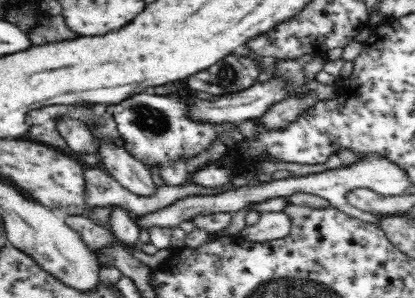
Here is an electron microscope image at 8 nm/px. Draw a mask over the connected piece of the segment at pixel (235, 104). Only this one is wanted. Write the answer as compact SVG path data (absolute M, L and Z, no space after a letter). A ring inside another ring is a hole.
M271 78L268 82L256 83L230 95L222 95L214 102L191 97L192 106L188 115L192 119L219 125L222 122L240 123L259 119L269 108L286 98L283 82L279 78Z

